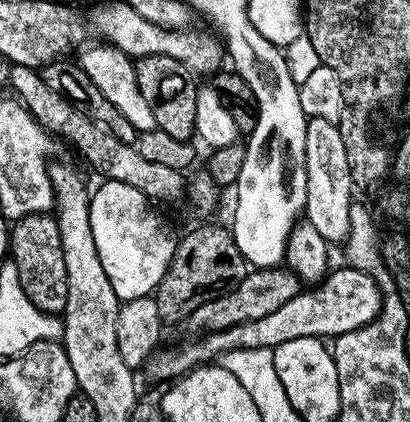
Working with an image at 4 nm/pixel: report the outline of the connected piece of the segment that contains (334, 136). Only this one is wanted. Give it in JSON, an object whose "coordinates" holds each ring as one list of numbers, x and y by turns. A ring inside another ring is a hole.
{"coordinates":[[323,118,307,119,307,202,304,219,331,246,344,245,351,226,351,206,355,202,353,175,347,162,347,150,338,125,323,122]]}

